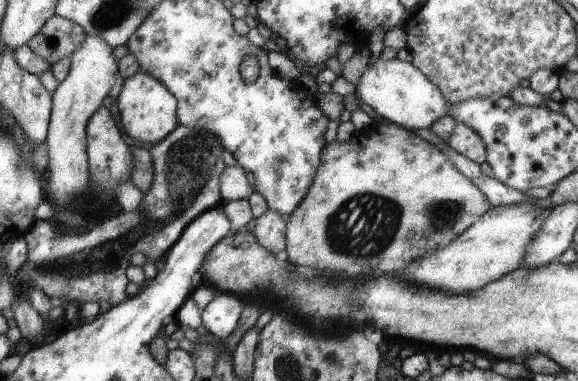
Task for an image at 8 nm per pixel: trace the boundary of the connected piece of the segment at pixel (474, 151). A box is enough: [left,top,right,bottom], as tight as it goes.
[448,122,488,164]

